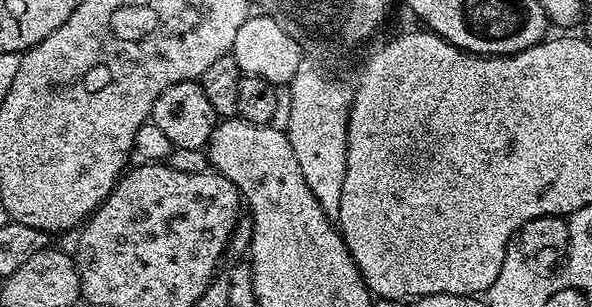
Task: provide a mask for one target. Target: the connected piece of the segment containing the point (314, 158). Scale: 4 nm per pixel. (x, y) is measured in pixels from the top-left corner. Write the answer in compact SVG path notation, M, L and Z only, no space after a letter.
M300 60L297 75L293 75L289 88L286 85L275 86L277 108L273 111L271 124L276 129L285 130L309 191L313 191L317 203L321 203L328 215L335 215L341 207L341 183L345 183L347 116L353 93L345 82L334 81L321 70L318 64Z

